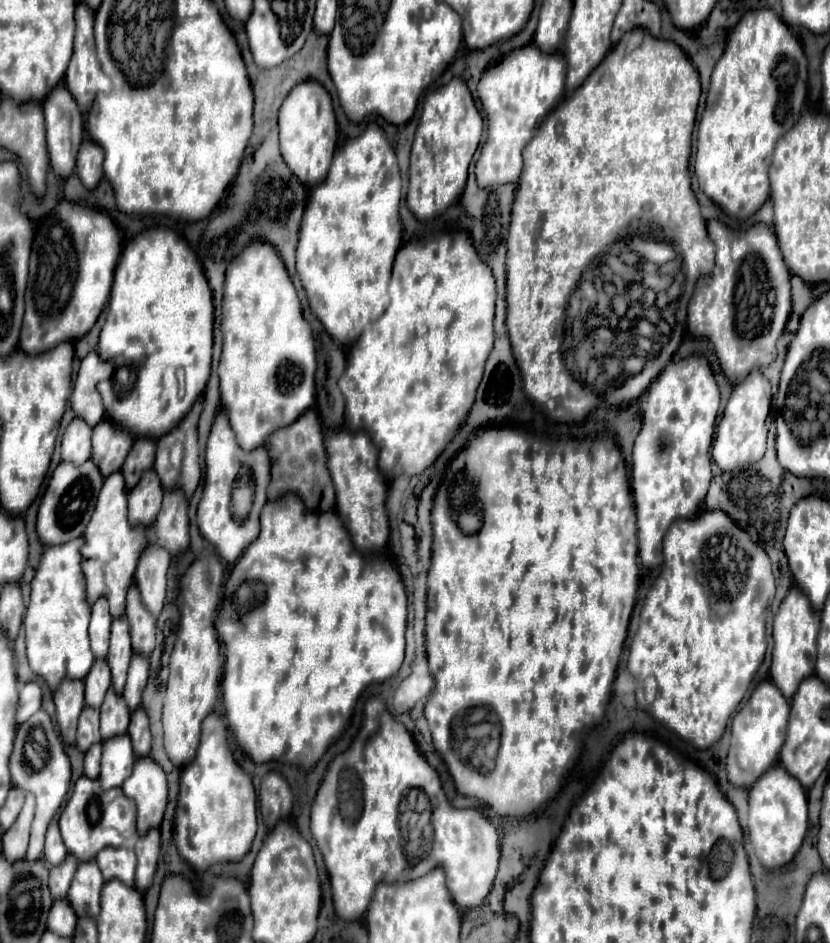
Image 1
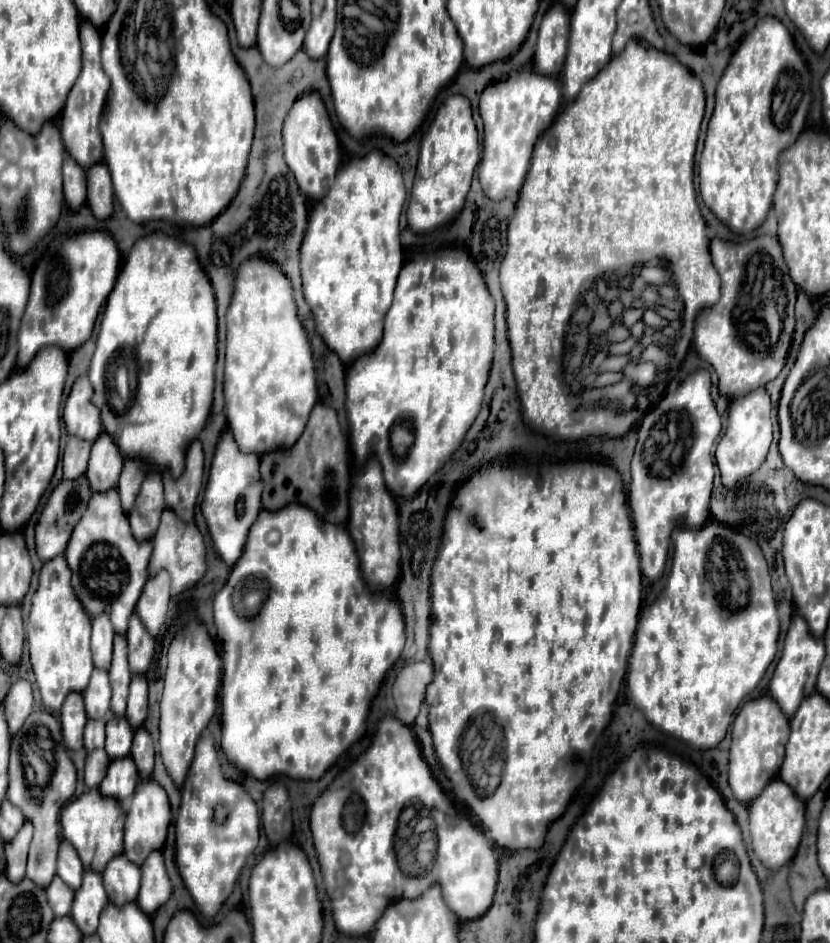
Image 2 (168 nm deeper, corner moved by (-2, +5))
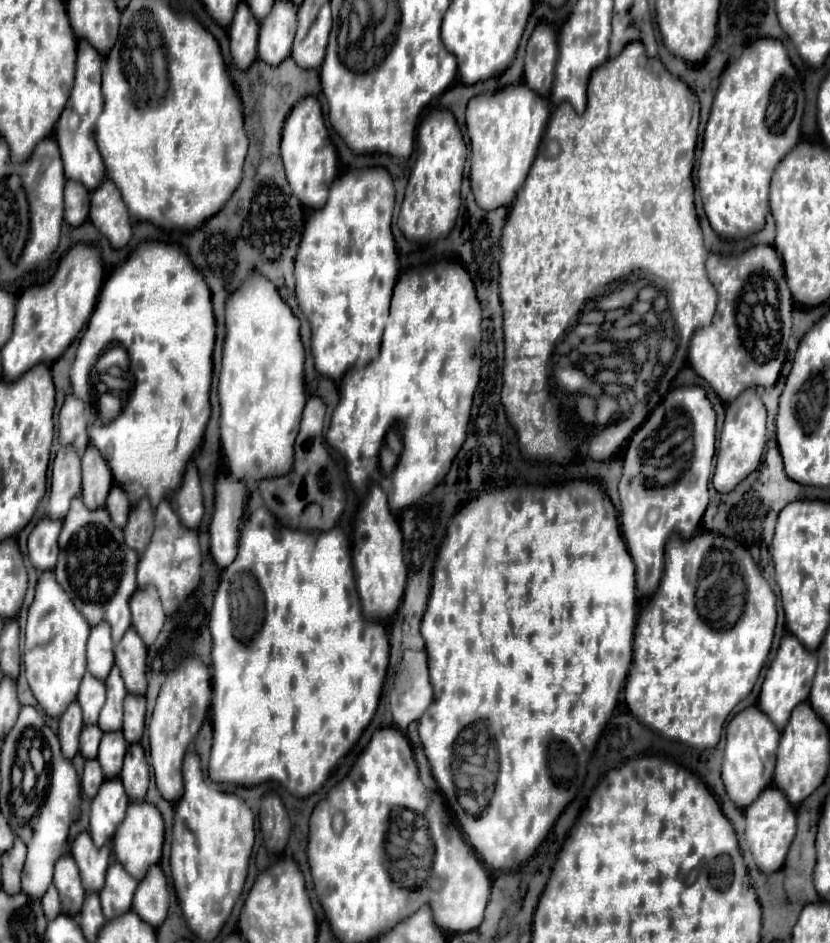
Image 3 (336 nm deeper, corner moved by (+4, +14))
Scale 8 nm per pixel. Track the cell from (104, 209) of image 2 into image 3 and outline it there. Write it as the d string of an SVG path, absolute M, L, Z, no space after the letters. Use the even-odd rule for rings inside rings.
M114 182L104 184L90 196L90 222L104 234L112 248L124 248L132 238L132 218Z

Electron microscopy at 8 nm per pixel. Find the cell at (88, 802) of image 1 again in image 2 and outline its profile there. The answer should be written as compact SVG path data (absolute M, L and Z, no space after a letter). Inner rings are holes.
M98 787L94 789L88 789L86 793L82 793L80 797L76 797L74 801L70 801L68 805L64 805L62 809L62 819L60 819L60 825L62 825L62 835L64 839L68 839L74 849L78 851L82 863L86 869L94 869L94 871L104 871L106 863L114 857L114 855L120 855L122 849L124 849L124 825L126 825L126 811L122 809L122 803L114 797L104 797L100 793Z

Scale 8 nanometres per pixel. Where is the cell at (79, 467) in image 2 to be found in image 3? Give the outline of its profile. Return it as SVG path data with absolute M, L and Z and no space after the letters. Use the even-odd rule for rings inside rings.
M60 448L52 468L52 488L48 514L54 520L64 520L70 500L80 494L80 454L72 448Z

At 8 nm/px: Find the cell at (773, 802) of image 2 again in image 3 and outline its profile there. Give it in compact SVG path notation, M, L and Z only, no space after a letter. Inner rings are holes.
M774 786L764 790L764 794L760 794L760 798L752 806L748 806L748 810L746 810L746 844L748 844L748 850L752 852L756 866L760 868L760 872L772 874L784 866L784 860L786 860L794 834L796 834L796 810L784 798L784 794L780 794L780 790L776 790Z

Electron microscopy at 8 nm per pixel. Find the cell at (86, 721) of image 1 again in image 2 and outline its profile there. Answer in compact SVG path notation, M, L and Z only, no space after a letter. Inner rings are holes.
M88 719L84 727L84 747L92 751L94 747L104 747L104 721Z

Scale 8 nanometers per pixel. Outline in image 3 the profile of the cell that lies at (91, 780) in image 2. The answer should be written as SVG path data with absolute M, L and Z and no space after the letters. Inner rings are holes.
M88 760L82 776L82 790L86 798L94 798L98 794L100 784L104 782L104 776L100 774L100 764L96 760Z

